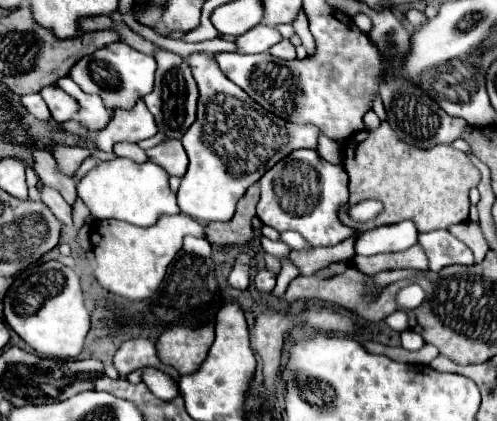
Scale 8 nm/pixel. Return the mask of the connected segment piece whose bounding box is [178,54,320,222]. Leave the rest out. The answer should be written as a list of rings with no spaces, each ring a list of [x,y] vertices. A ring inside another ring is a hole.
[[[190,54],[188,64],[200,88],[196,122],[182,136],[190,158],[188,172],[178,188],[180,212],[200,222],[224,222],[234,216],[236,202],[276,162],[300,148],[316,148],[320,128],[290,124],[256,104],[242,88],[228,80],[212,54]]]

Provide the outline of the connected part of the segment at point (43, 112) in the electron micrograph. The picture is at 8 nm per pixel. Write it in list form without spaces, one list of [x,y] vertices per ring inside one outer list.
[[[36,92],[36,94],[26,94],[22,96],[22,104],[26,106],[26,110],[36,116],[38,120],[50,120],[50,110],[46,108],[46,102],[42,100],[42,96]]]

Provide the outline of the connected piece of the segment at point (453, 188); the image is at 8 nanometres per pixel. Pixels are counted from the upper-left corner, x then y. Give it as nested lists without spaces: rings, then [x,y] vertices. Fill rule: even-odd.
[[[382,122],[380,128],[376,130],[360,130],[354,136],[348,138],[350,142],[344,144],[344,168],[348,172],[348,188],[350,188],[350,202],[348,206],[360,202],[360,200],[380,200],[384,210],[382,214],[372,220],[372,222],[350,222],[350,226],[360,228],[360,230],[372,230],[376,226],[386,226],[390,224],[390,220],[414,220],[420,232],[428,232],[428,230],[440,230],[440,228],[448,228],[452,224],[464,222],[464,218],[468,218],[468,208],[470,208],[470,200],[468,200],[468,192],[470,188],[478,186],[480,182],[480,172],[474,164],[470,164],[470,158],[466,154],[462,154],[460,150],[454,150],[448,144],[438,144],[434,148],[410,148],[410,144],[398,140],[398,136],[394,136],[394,130],[390,128],[390,124]]]

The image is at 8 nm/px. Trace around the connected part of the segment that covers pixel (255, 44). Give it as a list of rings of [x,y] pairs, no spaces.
[[[258,24],[254,30],[248,30],[246,34],[238,36],[236,44],[238,44],[240,52],[258,54],[258,52],[268,52],[268,48],[278,44],[280,40],[282,40],[282,34],[274,26]]]

